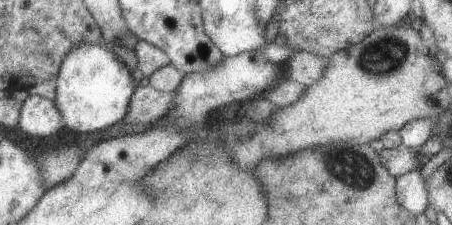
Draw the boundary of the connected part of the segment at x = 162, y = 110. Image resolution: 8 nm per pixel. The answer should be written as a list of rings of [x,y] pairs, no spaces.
[[[139,86],[132,97],[129,111],[124,117],[129,125],[149,125],[164,115],[174,106],[176,92],[162,92],[153,86]]]

